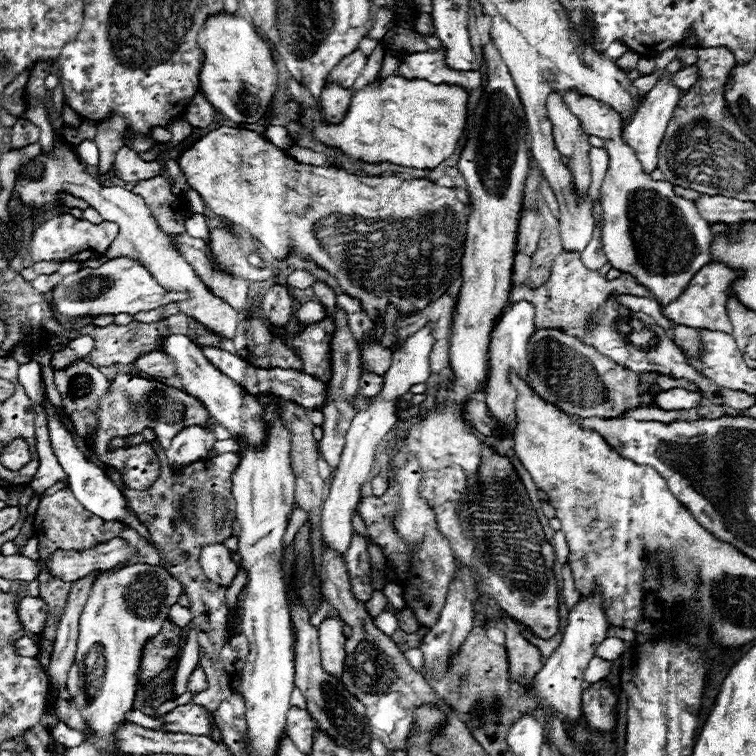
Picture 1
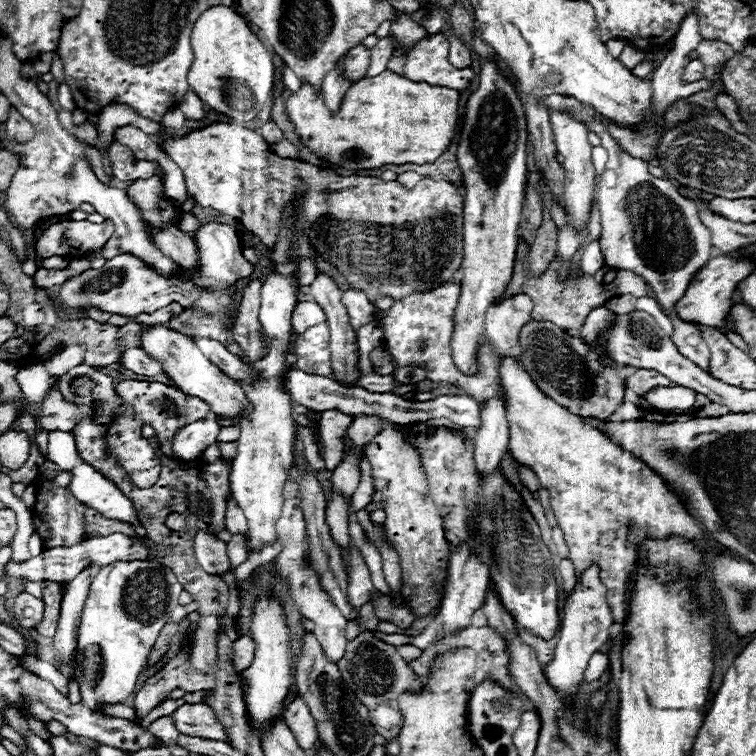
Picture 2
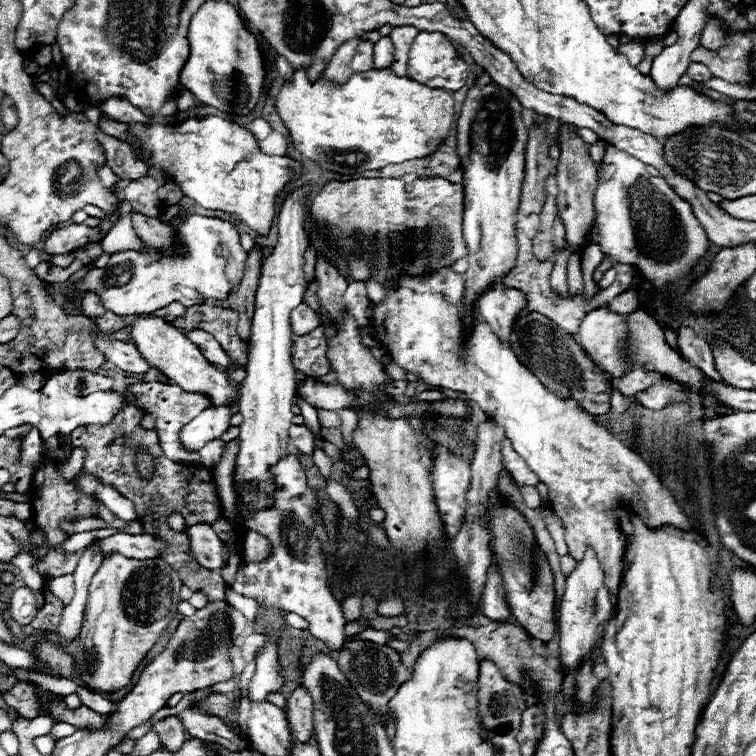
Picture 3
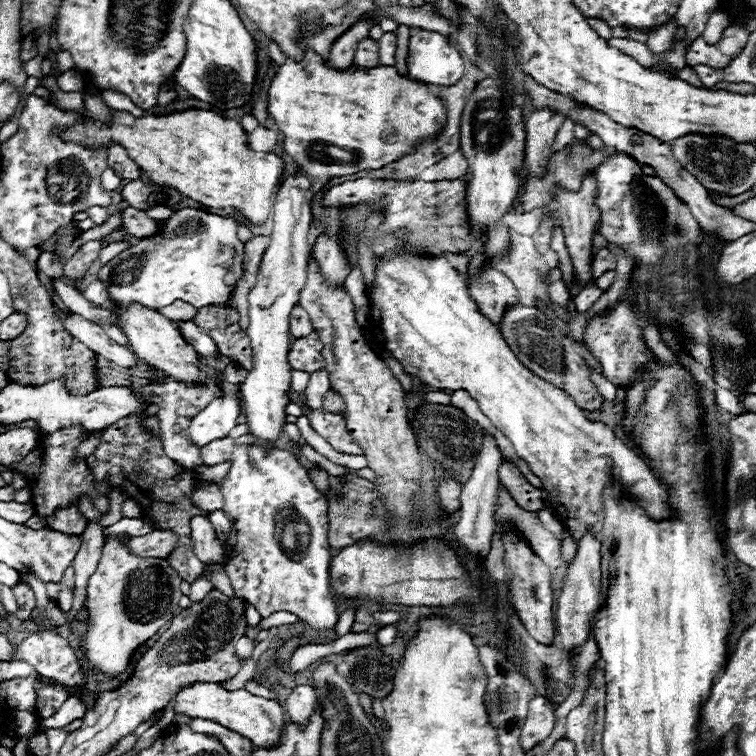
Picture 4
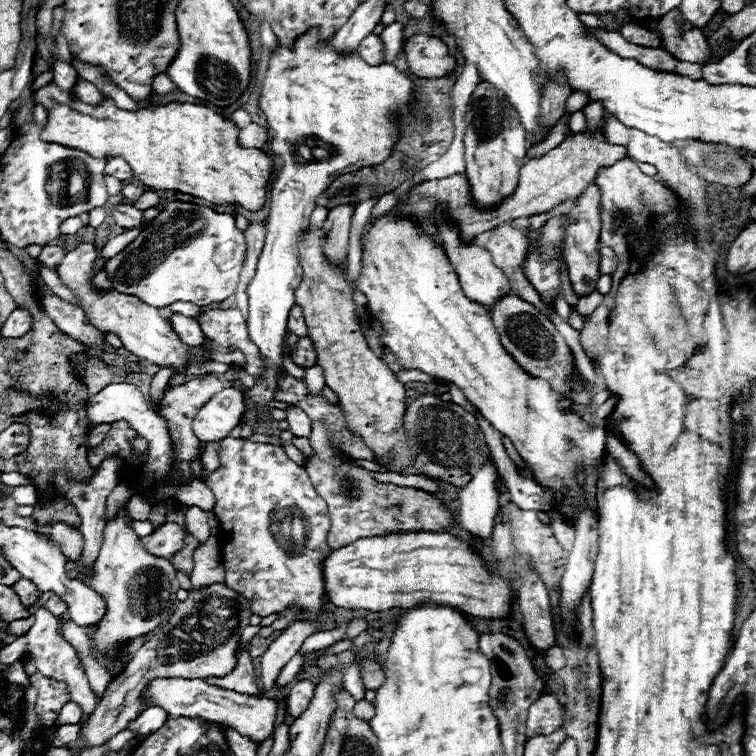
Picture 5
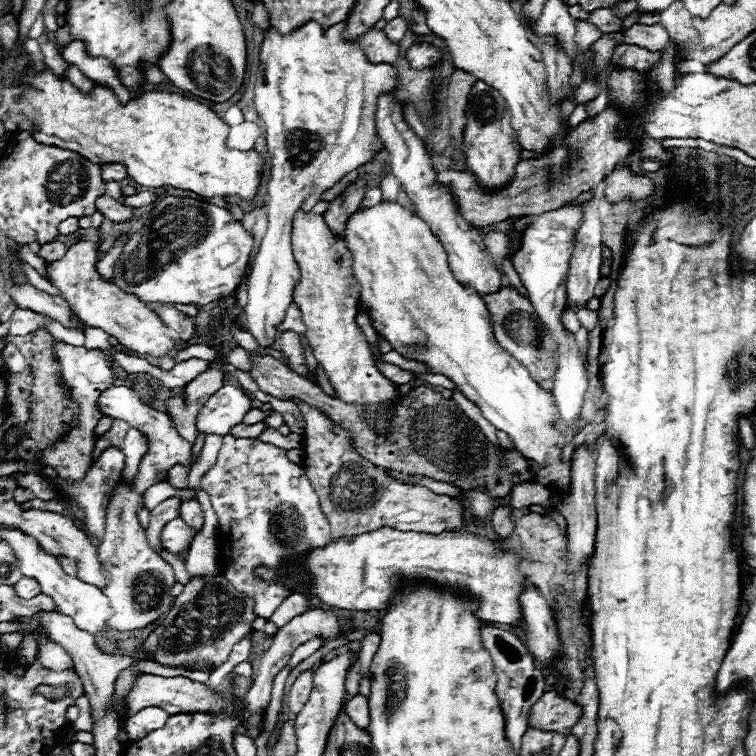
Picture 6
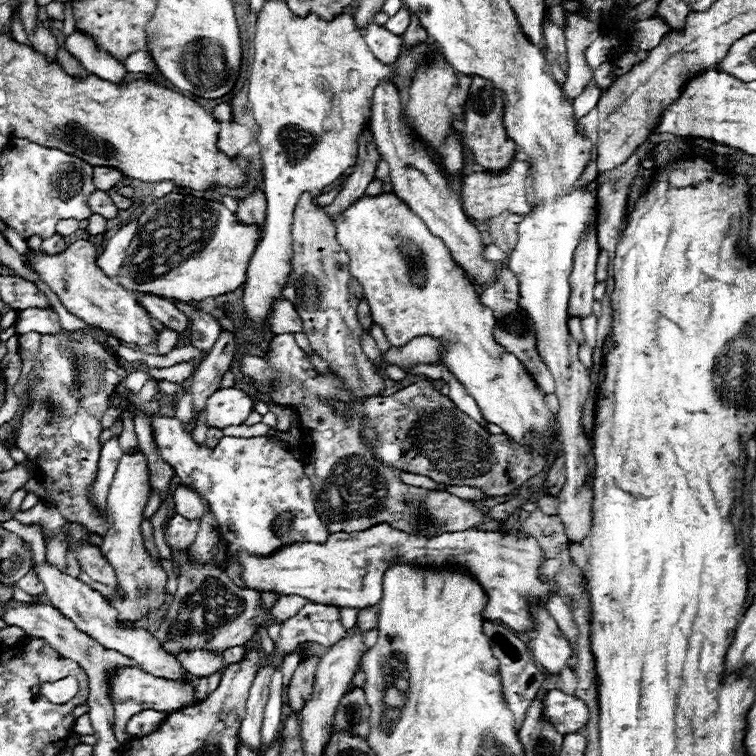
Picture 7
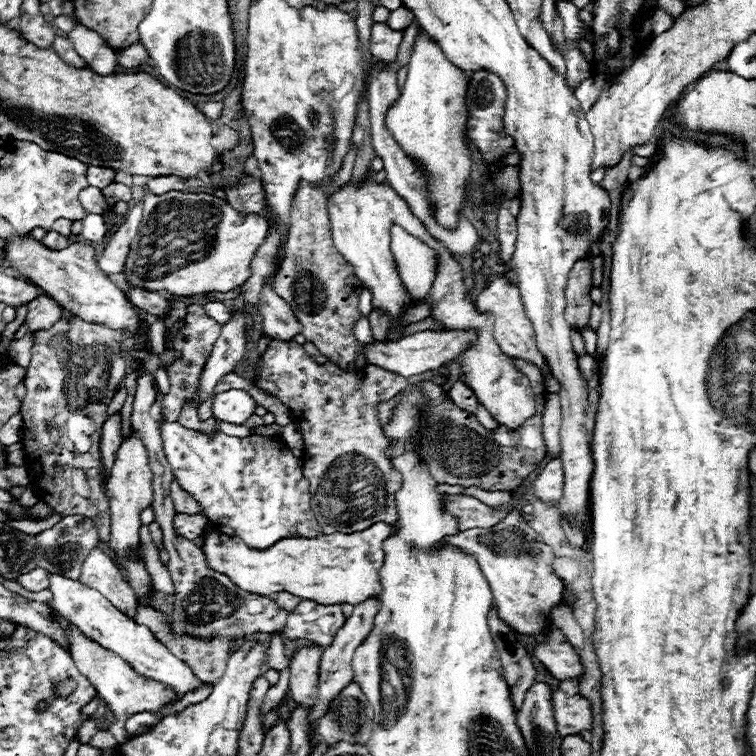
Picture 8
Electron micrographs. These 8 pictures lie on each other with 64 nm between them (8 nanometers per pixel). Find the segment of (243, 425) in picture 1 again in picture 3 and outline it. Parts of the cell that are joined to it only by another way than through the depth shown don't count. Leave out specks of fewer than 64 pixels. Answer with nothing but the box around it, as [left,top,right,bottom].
[130,314,236,404]

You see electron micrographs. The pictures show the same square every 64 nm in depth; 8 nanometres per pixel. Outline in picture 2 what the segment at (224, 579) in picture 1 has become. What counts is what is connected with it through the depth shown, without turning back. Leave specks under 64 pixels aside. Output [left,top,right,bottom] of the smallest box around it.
[194,530,230,574]

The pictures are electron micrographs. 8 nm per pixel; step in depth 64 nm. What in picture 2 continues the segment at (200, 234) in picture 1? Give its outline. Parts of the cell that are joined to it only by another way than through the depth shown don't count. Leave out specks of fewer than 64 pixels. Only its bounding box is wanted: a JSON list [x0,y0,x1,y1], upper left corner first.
[176,214,200,232]

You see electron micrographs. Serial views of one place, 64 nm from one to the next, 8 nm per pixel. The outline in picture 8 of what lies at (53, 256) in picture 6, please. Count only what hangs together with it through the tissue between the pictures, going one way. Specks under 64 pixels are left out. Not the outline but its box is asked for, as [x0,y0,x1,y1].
[42,232,70,250]

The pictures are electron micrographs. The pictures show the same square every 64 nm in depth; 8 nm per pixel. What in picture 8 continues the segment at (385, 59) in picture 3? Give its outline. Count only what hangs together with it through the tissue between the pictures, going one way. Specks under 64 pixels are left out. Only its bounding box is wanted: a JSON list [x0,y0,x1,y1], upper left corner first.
[388,6,416,30]

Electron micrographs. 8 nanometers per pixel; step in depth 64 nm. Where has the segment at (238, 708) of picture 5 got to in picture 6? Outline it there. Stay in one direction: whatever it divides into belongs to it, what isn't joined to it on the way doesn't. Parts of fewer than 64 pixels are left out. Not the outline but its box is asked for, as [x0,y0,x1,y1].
[120,674,230,730]

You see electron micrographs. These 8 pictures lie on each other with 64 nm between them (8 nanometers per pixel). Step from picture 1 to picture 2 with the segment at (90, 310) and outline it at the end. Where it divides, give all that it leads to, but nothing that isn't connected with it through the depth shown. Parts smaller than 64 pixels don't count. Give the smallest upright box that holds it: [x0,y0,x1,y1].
[60,222,252,318]

